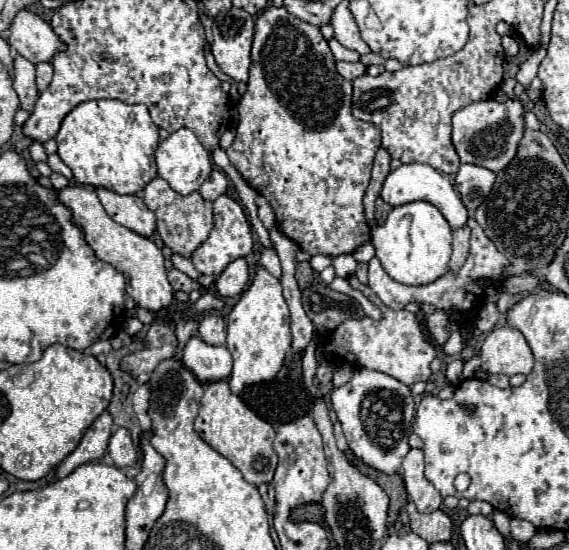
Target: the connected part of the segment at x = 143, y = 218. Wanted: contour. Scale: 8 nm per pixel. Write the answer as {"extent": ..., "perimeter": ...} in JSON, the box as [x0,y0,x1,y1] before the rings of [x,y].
{"extent":[95,189,155,237],"perimeter":[[[95,189],[101,205],[113,217],[113,221],[133,229],[135,233],[141,233],[143,237],[151,237],[155,231],[155,215],[145,207],[143,199],[137,195],[119,195],[109,189]]]}

